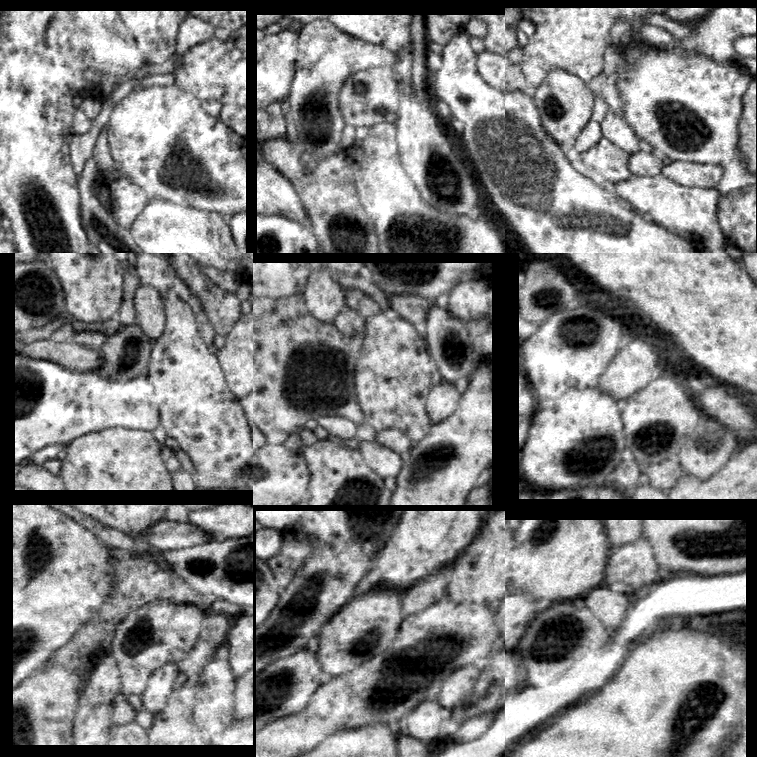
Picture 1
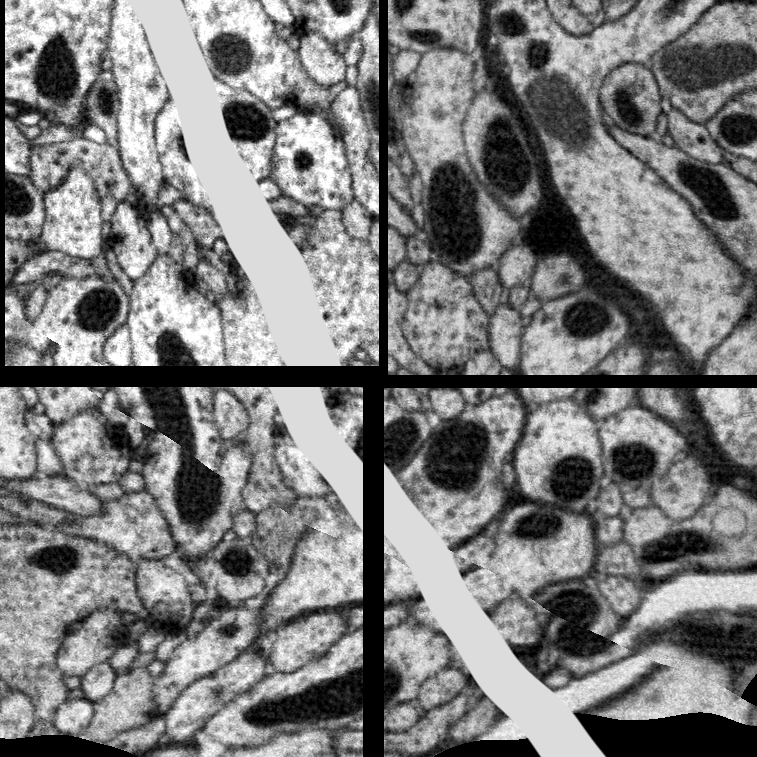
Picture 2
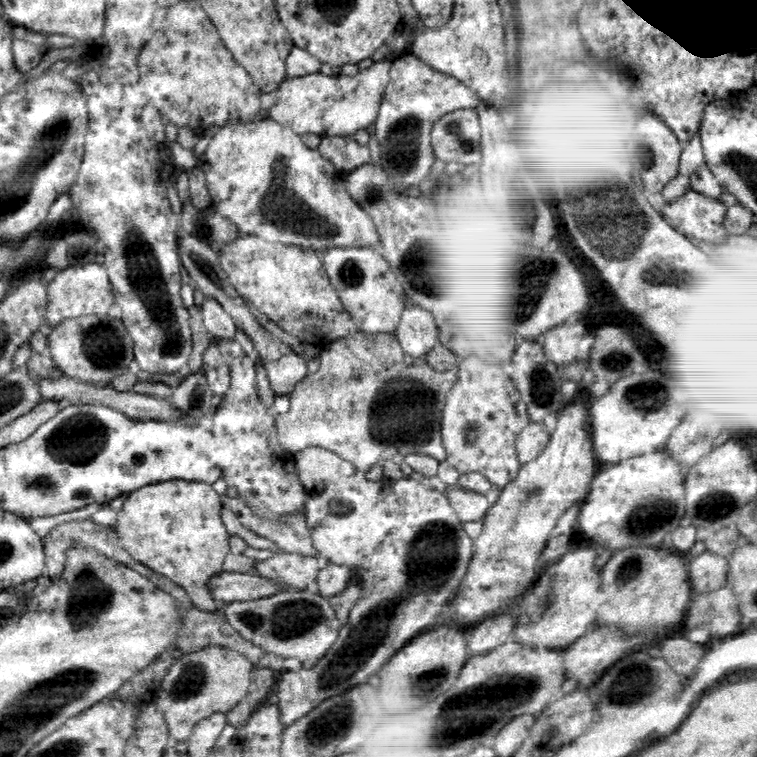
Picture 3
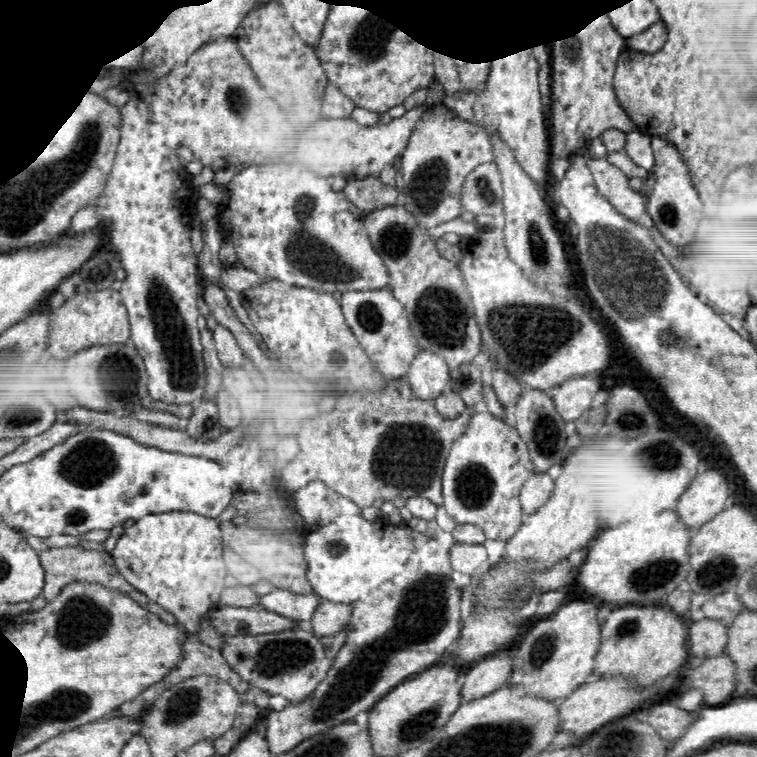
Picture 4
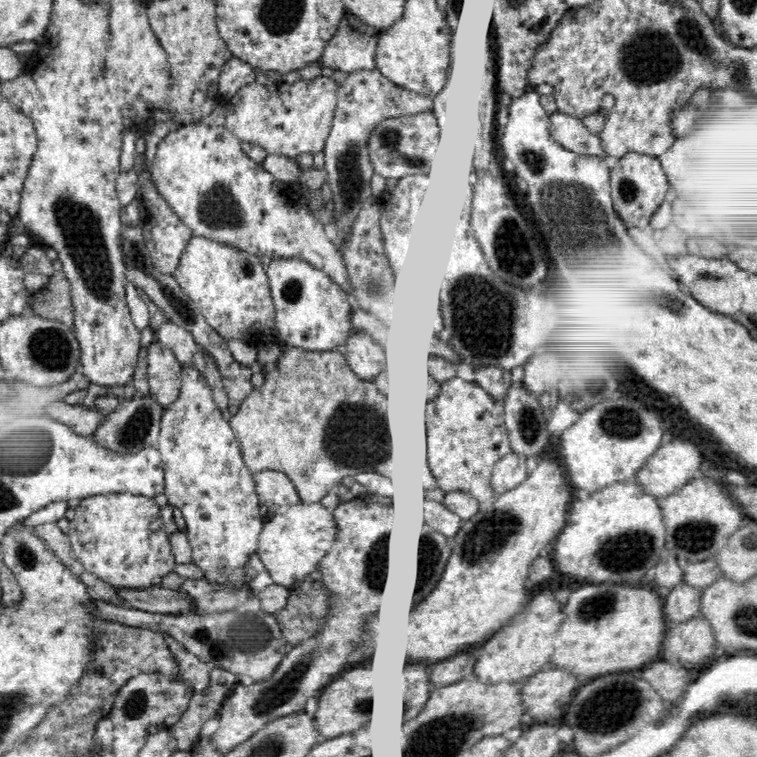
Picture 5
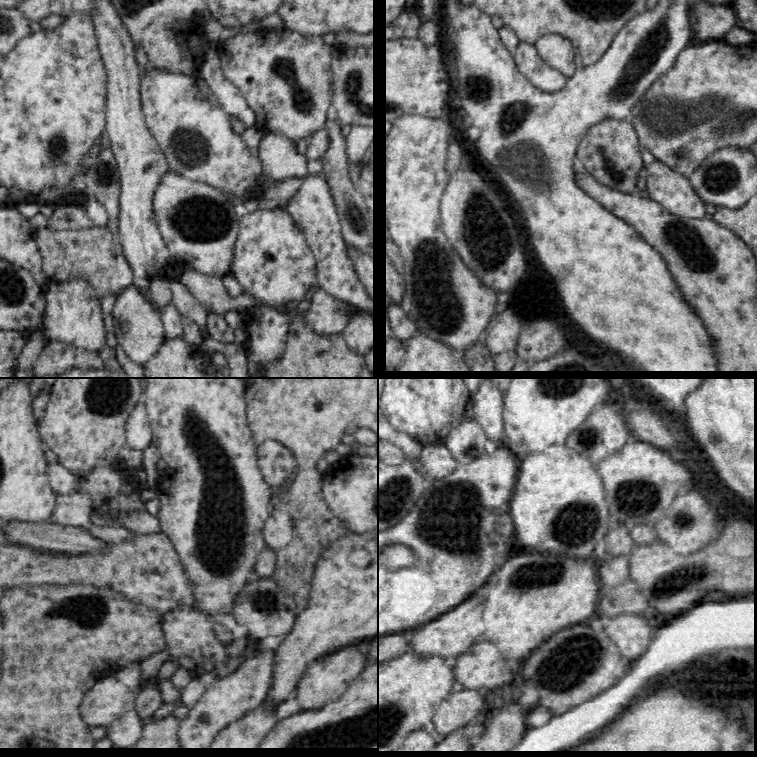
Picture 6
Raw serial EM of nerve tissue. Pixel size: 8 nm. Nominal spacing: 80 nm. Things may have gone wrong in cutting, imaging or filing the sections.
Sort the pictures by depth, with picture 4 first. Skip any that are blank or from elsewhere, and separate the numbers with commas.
4, 3, 1, 5, 2, 6

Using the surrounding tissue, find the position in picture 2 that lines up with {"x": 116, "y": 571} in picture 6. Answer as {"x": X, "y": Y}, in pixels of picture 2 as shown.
{"x": 89, "y": 525}

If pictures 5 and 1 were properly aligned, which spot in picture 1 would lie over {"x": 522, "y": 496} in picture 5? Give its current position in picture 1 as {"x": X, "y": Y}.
{"x": 454, "y": 428}

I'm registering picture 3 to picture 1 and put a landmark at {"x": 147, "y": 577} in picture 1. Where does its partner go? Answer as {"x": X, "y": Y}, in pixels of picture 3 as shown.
{"x": 195, "y": 626}

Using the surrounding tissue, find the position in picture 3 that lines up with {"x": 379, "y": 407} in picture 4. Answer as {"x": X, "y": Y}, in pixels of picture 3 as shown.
{"x": 373, "y": 364}

